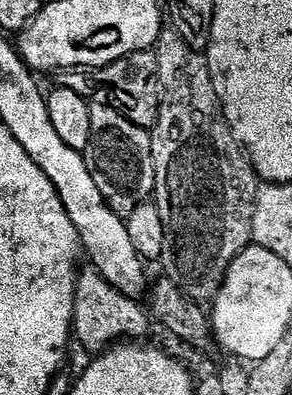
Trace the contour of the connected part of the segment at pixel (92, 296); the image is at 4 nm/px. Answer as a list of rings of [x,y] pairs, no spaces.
[[[85,269],[79,272],[72,314],[75,342],[80,342],[91,353],[103,353],[121,341],[143,340],[148,323],[149,312],[137,300],[118,293],[118,289],[114,289],[114,285],[107,283],[97,271]]]

